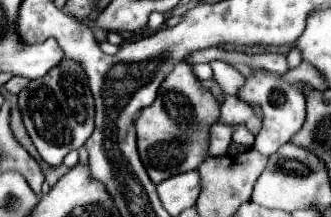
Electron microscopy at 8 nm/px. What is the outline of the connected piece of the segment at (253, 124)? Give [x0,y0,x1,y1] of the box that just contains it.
[221,95,261,135]

